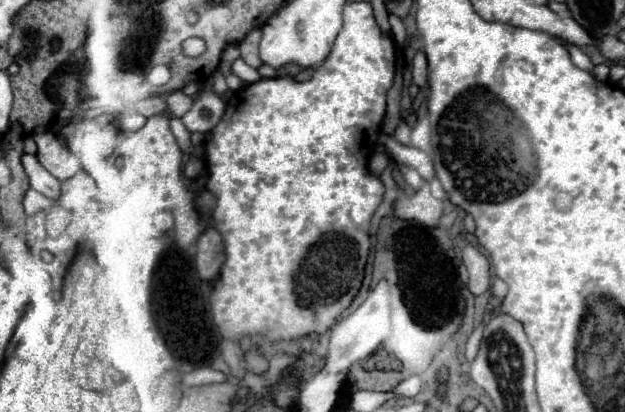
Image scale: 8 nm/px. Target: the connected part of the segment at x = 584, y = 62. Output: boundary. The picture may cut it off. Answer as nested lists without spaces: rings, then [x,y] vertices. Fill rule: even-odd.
[[[569,52],[571,54],[571,62],[577,66],[577,68],[581,68],[581,70],[587,70],[587,72],[591,72],[593,70],[593,64],[591,64],[591,60],[583,54],[583,52]]]

